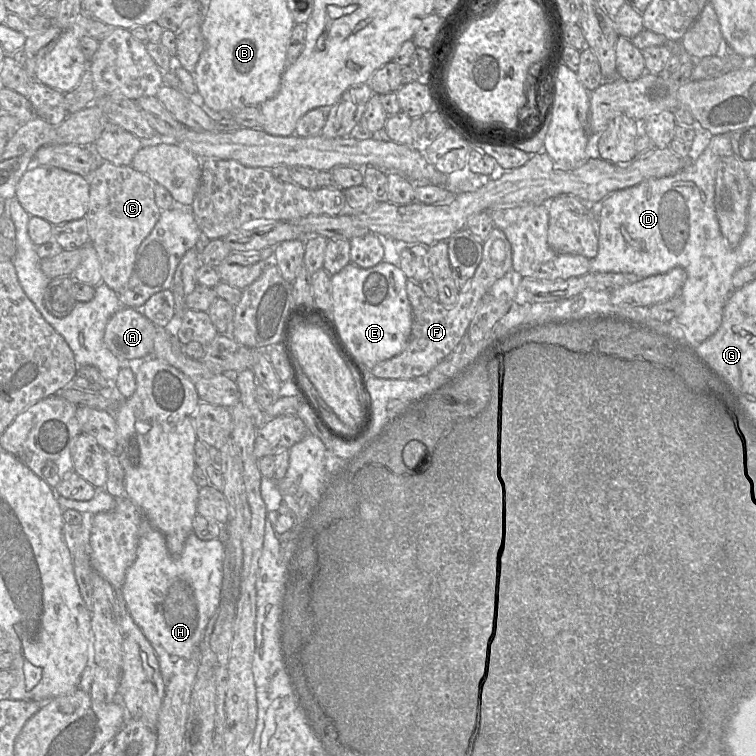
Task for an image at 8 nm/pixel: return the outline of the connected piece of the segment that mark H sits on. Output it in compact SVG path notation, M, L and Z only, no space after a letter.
M151 527L148 531L146 531L139 540L137 546L136 558L126 573L126 577L121 587L120 594L123 596L125 600L127 609L131 617L133 618L135 623L140 627L140 629L143 631L144 635L146 636L146 638L154 648L158 657L160 671L164 681L166 682L166 685L169 682L169 680L181 670L181 668L184 666L187 660L189 660L191 656L195 653L195 651L199 648L199 644L202 641L206 627L210 619L213 617L213 615L216 613L216 611L219 608L221 602L221 589L223 581L224 554L225 554L225 543L221 538L204 541L199 539L193 533L190 534L189 537L187 538L181 555L177 557L174 557L170 554L167 547L165 536L160 530L157 530L155 527Z

